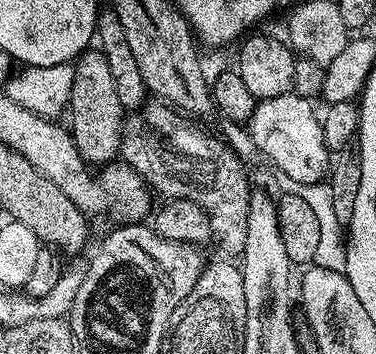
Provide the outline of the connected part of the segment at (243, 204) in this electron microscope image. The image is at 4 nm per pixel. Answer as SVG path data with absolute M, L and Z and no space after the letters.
M149 101L144 104L144 111L145 115L133 113L126 118L121 136L120 158L132 171L138 171L142 180L154 192L162 191L169 199L195 201L195 205L199 205L209 214L213 234L212 242L218 243L229 254L226 256L240 256L242 249L247 245L247 213L251 194L249 179L245 176L247 167L241 163L235 152L226 146L223 138L208 135L203 128L193 124L196 122L192 118L186 117L182 112L170 107L168 103Z

